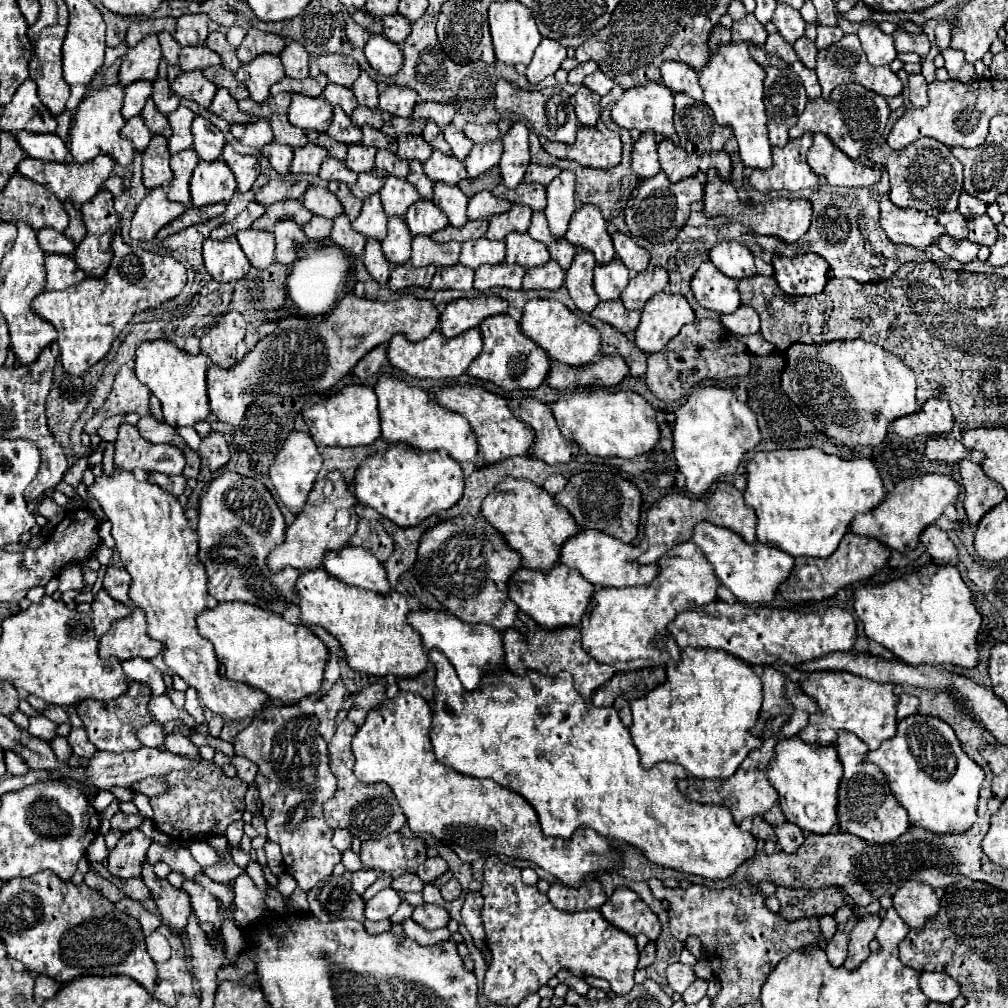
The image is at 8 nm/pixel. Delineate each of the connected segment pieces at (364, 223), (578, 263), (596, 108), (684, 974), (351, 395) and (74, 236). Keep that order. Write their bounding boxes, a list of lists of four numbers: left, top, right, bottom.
[[352,194,388,242],[566,250,600,314],[574,88,600,126],[666,962,696,994],[302,384,380,446],[64,204,86,246]]

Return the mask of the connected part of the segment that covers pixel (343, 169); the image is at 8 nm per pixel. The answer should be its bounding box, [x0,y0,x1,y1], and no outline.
[318,156,358,186]

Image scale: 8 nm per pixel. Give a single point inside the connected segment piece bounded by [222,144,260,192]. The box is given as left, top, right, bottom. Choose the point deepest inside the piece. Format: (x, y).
(246, 169)

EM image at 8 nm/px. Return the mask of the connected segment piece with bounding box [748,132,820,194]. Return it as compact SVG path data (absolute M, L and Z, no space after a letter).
M806 132L802 138L788 140L784 148L774 148L774 164L768 170L754 170L750 186L758 192L772 190L802 190L818 186L820 178L806 164L806 154L812 146L812 134Z

